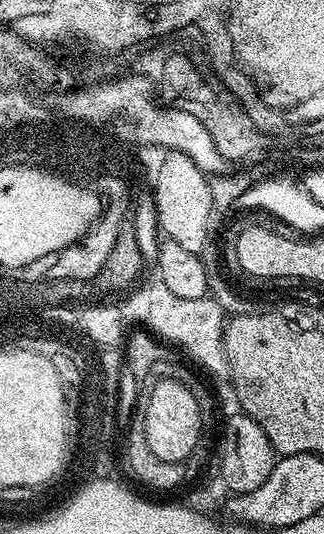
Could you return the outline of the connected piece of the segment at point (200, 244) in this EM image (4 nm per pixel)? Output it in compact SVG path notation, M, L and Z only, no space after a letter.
M170 156L157 185L159 199L158 227L165 239L196 253L207 251L210 240L210 216L214 212L214 189L207 173L190 164L183 156Z

